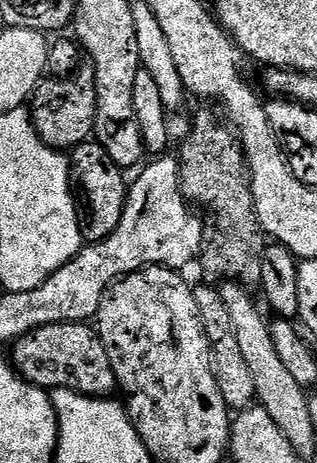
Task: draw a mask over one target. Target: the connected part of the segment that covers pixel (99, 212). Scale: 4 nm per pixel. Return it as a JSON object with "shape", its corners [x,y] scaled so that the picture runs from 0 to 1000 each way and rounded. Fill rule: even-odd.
{"shape":[[[306,307],[243,313],[218,343],[237,451],[249,458],[249,495],[271,525],[303,527],[369,497],[369,479],[382,479],[382,462],[394,454],[407,389],[388,382],[397,380],[391,365],[375,363]]]}

